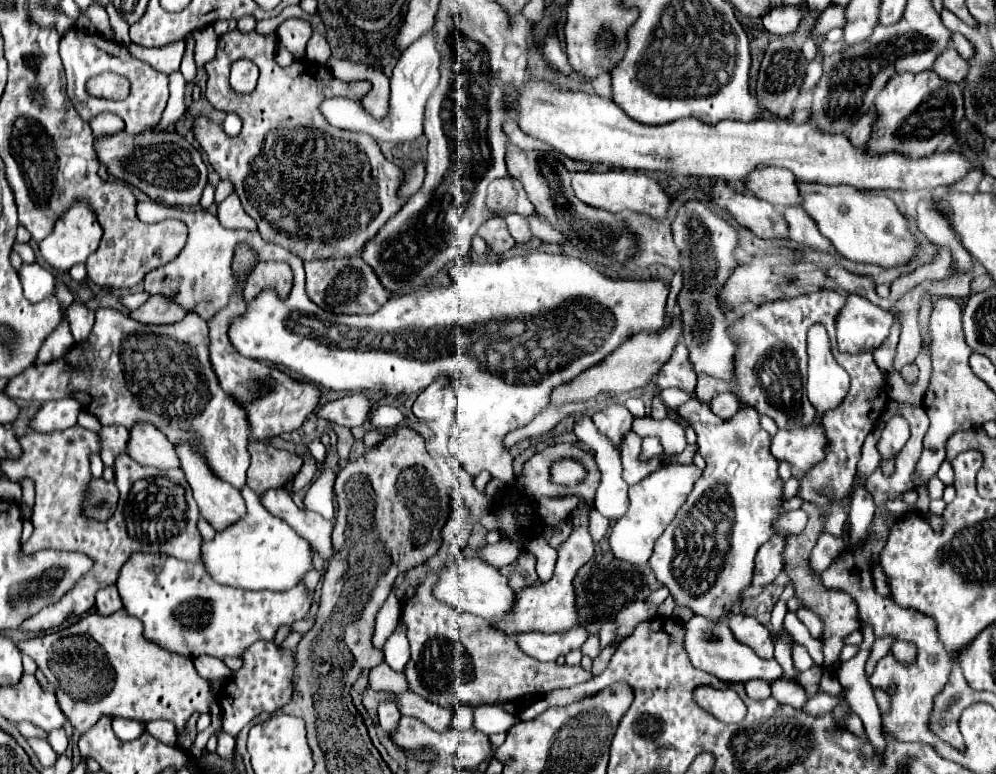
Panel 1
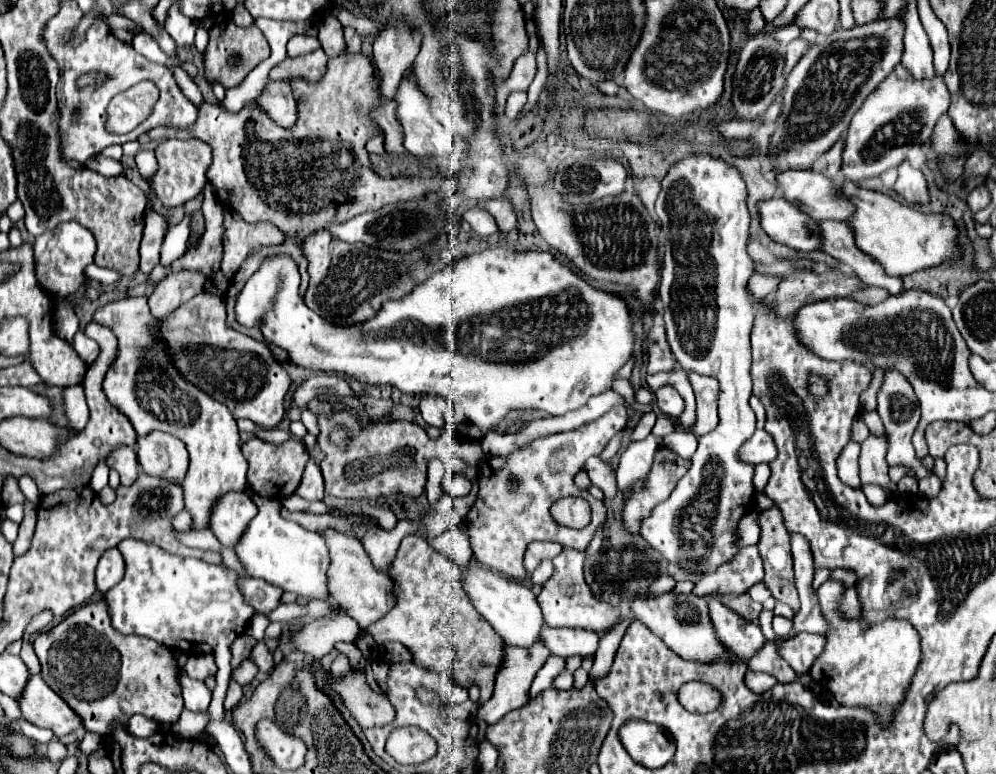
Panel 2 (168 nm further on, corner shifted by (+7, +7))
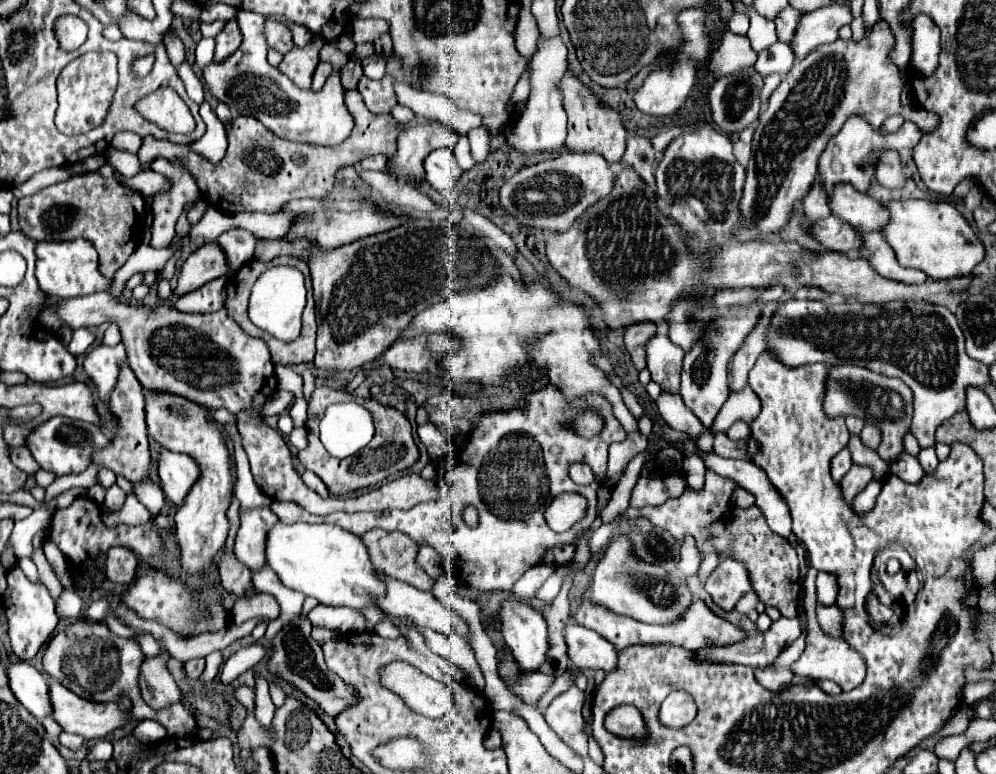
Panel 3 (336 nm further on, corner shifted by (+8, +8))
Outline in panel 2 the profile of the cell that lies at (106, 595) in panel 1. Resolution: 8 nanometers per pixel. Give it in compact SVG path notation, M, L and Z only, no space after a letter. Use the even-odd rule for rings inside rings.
M114 547L110 551L106 551L102 555L102 559L98 561L98 569L96 569L96 585L100 593L106 593L108 589L112 589L114 585L118 585L122 581L124 575L124 559L122 553Z

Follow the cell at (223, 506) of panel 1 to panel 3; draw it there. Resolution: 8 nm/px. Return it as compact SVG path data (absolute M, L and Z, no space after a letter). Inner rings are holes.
M269 508L239 510L239 528L235 534L235 556L239 562L257 570L265 564L265 530L277 522L277 516Z

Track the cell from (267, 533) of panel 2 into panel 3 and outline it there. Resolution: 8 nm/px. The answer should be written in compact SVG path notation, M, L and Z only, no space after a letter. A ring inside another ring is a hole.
M277 522L275 526L271 526L271 530L265 538L265 560L285 586L289 586L291 590L303 592L305 596L313 596L321 604L327 604L327 606L347 606L347 608L373 606L371 598L385 594L385 584L375 578L375 568L367 556L363 542L355 534L341 530L339 526L305 524L305 522L297 522L297 524Z

